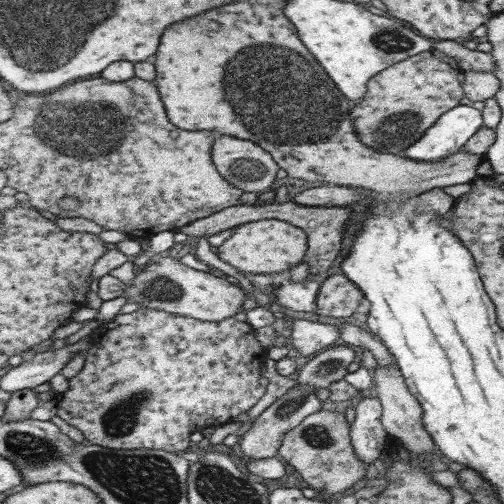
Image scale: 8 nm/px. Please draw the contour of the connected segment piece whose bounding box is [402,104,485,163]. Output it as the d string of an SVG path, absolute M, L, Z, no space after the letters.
M460 104L444 112L418 141L405 148L402 157L417 162L440 163L460 153L466 142L483 127L481 111L472 105Z

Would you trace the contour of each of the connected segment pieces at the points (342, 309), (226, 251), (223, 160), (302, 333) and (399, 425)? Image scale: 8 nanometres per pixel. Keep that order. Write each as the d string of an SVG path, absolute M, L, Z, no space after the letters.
M333 275L322 282L316 295L316 313L332 318L364 314L367 301L364 291L343 275Z
M270 219L237 227L236 234L219 247L218 255L226 263L246 274L283 276L305 262L308 250L310 239L306 230L285 220Z
M222 136L216 144L215 164L224 177L228 178L234 186L248 193L262 194L276 182L278 172L282 166L276 161L276 158L265 150L259 143L234 138L234 136Z
M296 320L292 338L289 343L303 356L320 352L334 344L339 343L340 327L334 324L312 322L310 320Z
M394 362L390 366L378 364L371 371L371 375L374 379L376 394L378 394L377 398L383 409L381 421L387 434L398 437L406 450L412 452L412 455L426 454L427 457L433 457L432 453L434 452L435 444L429 432L424 428L424 424L422 424L423 411L421 405L412 396L408 386L406 386L397 363Z

